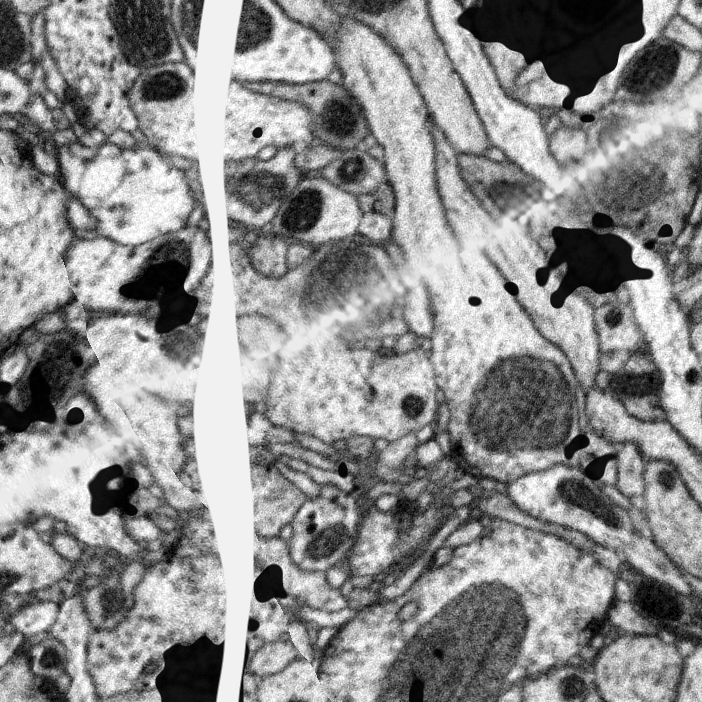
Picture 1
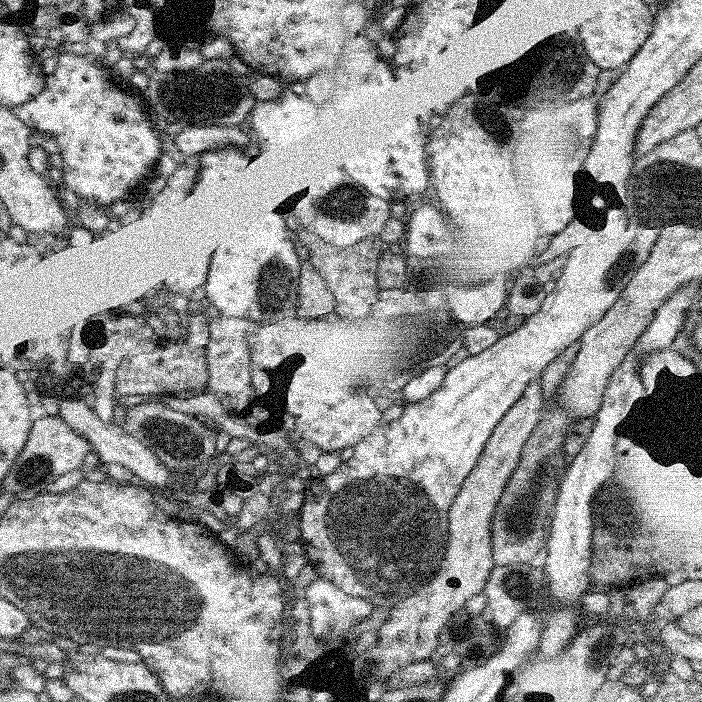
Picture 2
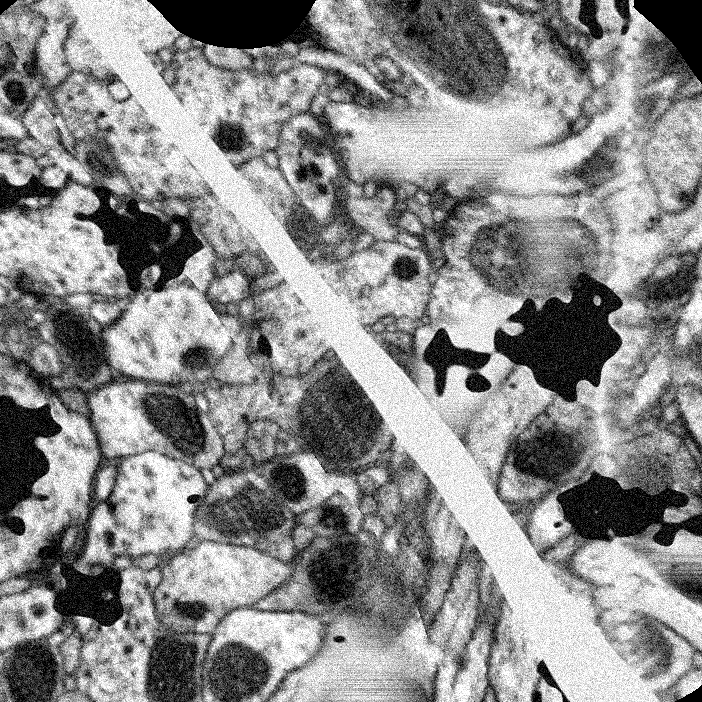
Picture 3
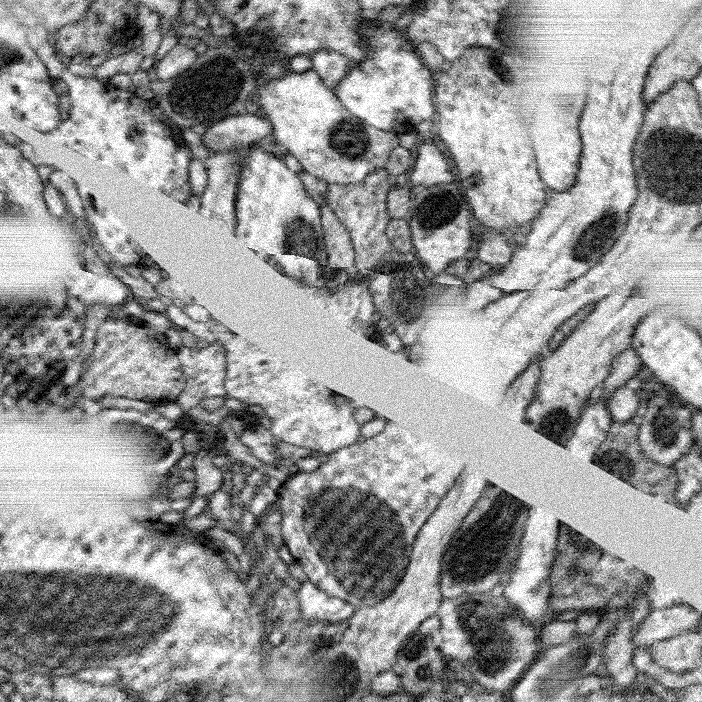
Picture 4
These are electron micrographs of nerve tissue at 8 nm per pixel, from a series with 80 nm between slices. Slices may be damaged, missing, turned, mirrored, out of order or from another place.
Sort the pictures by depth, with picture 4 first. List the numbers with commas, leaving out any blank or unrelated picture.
4, 2, 1, 3

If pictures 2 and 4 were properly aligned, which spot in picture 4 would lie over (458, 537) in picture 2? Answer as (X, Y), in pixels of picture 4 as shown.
(418, 564)

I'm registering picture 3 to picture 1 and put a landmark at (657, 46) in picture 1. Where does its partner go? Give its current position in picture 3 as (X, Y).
(700, 597)

